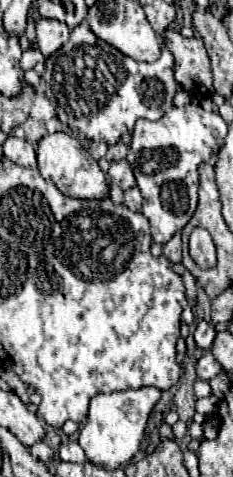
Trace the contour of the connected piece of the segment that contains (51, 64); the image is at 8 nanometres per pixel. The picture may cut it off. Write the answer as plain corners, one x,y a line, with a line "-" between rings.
86,21
80,23
76,29
72,29
70,41
68,41
66,45
62,45
62,49
58,49
54,55
50,55
50,59
46,59
46,73
42,75
42,79
46,81
46,97
48,97
48,99
54,103
54,107
56,107
56,117
58,117
62,123
66,121
68,127
76,127
86,139
96,141
96,143
106,143
106,145
116,145
116,143
120,143
122,135
132,133
136,119
156,121
156,119
160,119
166,111
170,111
170,109
172,109
172,99
174,99
174,93
176,93
176,87
178,87
178,83
176,83
176,79
174,79
174,55
166,49
164,41
162,41
162,55
160,55
158,61
154,61
154,63
140,63
140,61
134,61
134,59
122,55
116,47
100,41
100,39
90,31
90,27
86,27

